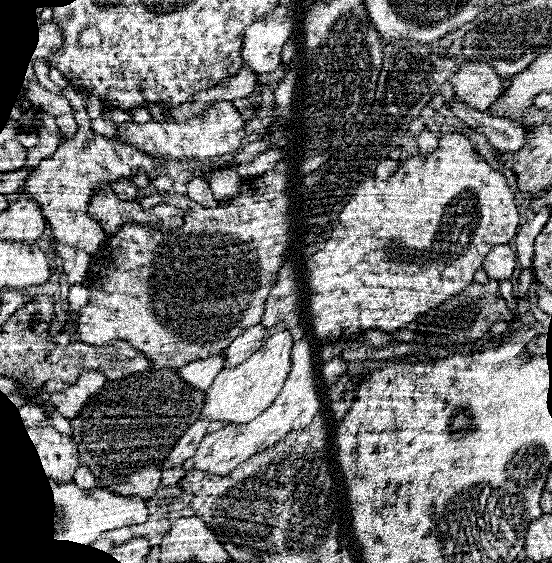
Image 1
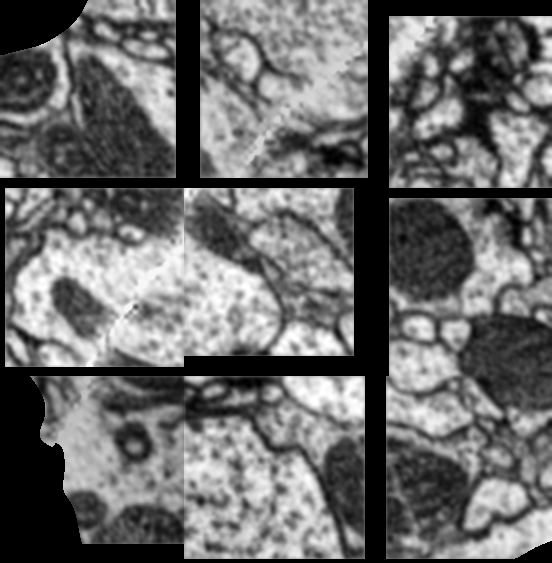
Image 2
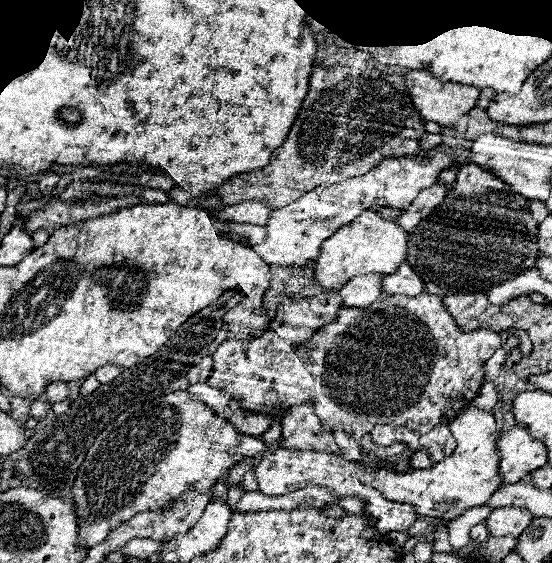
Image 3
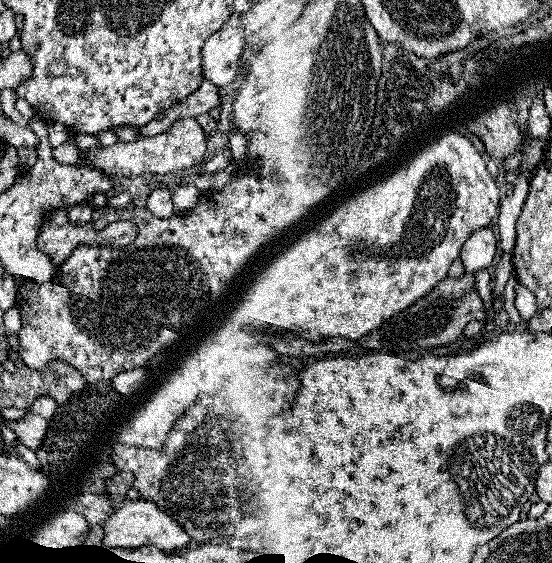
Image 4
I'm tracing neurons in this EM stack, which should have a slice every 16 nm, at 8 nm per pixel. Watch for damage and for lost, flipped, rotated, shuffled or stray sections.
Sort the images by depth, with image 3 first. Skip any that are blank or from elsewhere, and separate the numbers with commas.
3, 1, 4, 2

